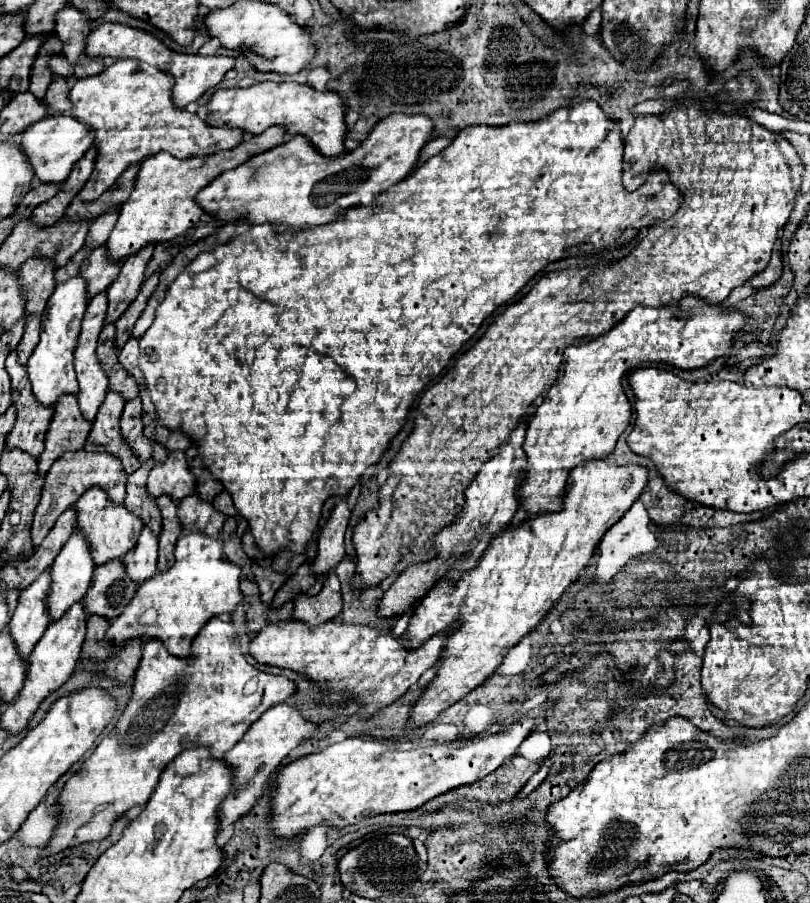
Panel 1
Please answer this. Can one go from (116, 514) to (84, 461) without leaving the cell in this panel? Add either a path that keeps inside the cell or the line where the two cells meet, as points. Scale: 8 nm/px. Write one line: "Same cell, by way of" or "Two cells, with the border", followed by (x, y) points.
Two cells, with the border (73, 507), (80, 499), (80, 496), (83, 496), (84, 492), (87, 492), (91, 487), (103, 488), (113, 503), (123, 503)

